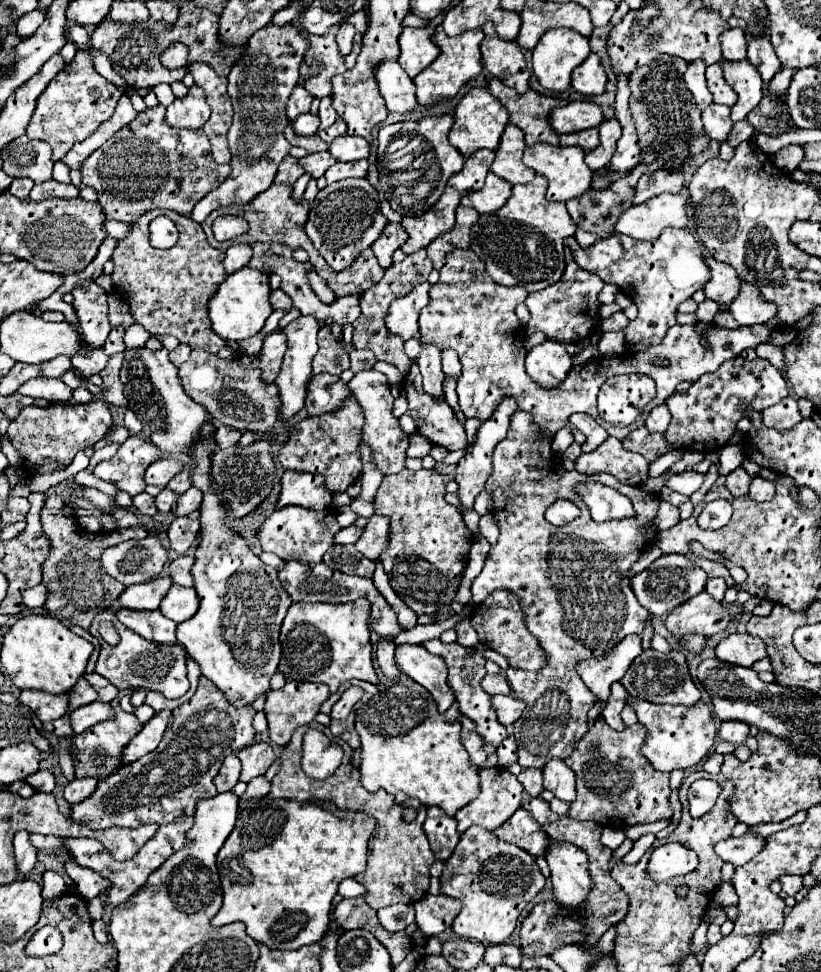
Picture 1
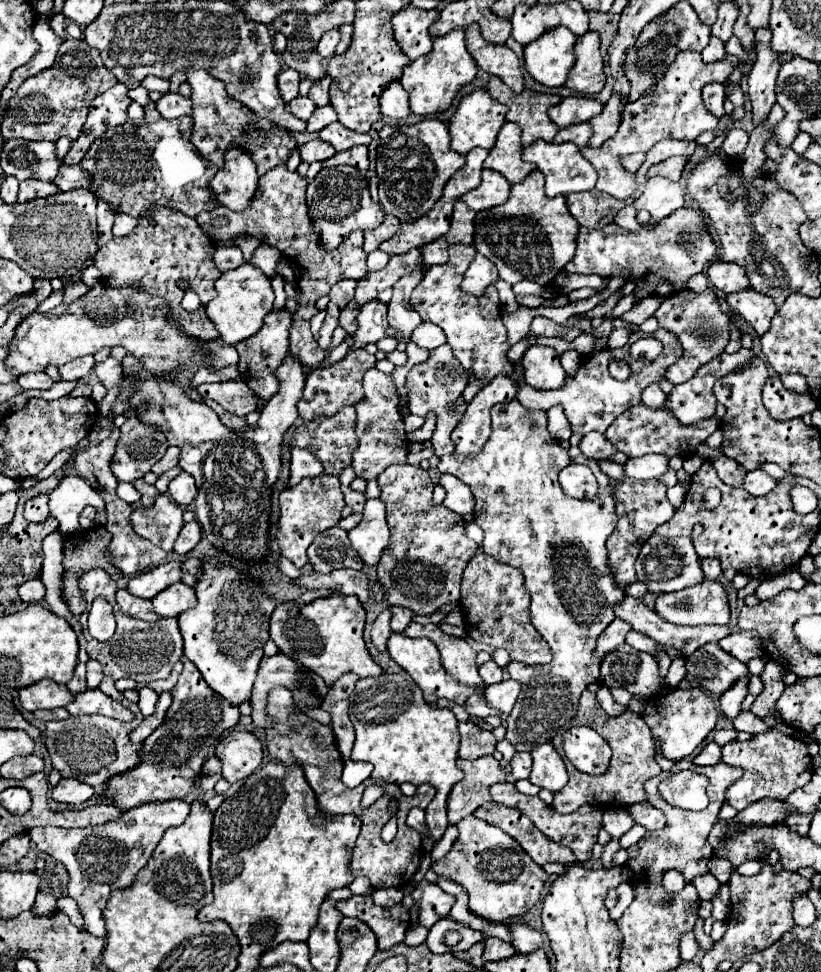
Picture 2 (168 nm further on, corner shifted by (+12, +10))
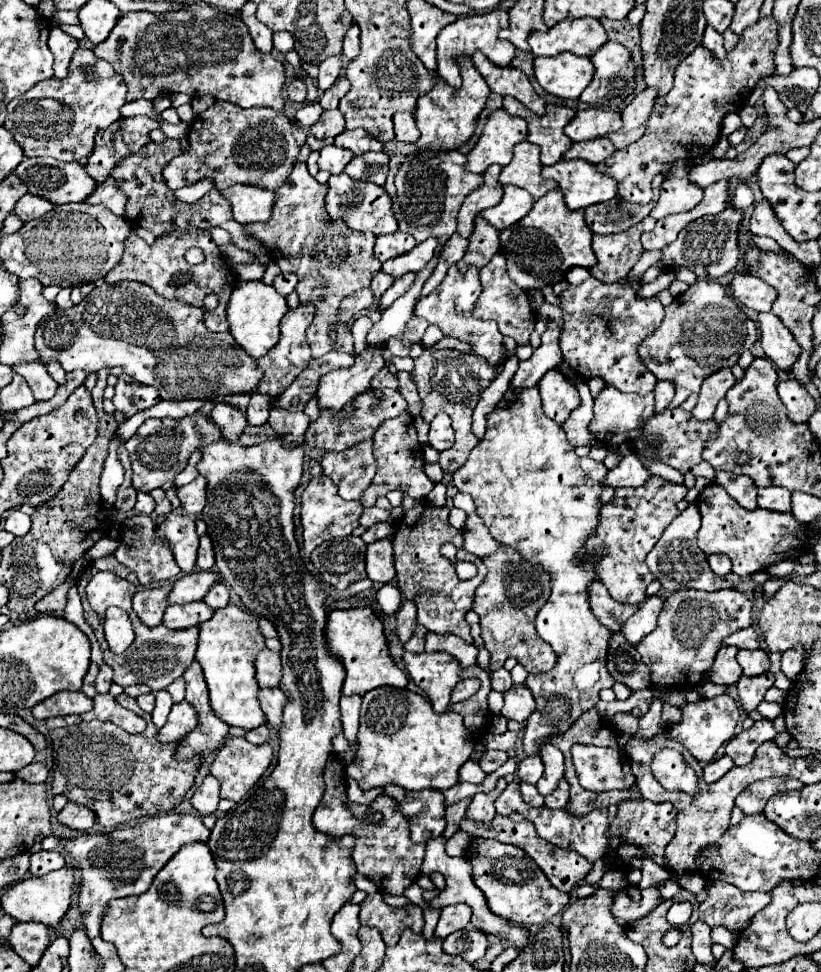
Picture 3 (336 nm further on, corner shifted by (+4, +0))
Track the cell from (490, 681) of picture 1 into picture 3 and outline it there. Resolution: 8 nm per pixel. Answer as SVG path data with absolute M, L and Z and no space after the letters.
M498 668L492 672L492 688L496 692L506 692L506 690L510 690L510 686L512 686L512 678L506 668Z

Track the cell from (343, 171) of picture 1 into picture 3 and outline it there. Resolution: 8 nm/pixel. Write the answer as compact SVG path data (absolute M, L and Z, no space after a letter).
M366 152L366 154L354 156L348 162L344 172L354 180L368 180L378 186L384 186L388 176L388 162L390 158L384 152Z

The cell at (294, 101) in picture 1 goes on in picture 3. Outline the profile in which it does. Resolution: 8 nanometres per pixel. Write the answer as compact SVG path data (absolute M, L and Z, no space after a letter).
M302 78L292 80L292 82L288 84L286 92L288 92L288 98L290 98L292 102L302 104L302 102L306 100L306 84L304 84L304 80L302 80Z

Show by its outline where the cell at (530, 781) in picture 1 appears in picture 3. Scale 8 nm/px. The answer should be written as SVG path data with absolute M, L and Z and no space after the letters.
M534 754L534 756L526 756L520 764L518 764L518 776L530 784L536 784L540 780L544 772L544 766L542 766L542 758L540 754Z

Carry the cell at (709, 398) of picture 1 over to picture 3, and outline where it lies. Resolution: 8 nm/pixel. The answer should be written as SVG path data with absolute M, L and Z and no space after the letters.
M730 368L718 370L716 374L708 376L708 378L702 382L700 400L698 400L696 408L692 410L692 414L694 414L698 420L710 420L710 418L714 416L714 410L716 410L718 400L724 398L726 392L728 392L734 384L736 384L736 380L734 380Z

